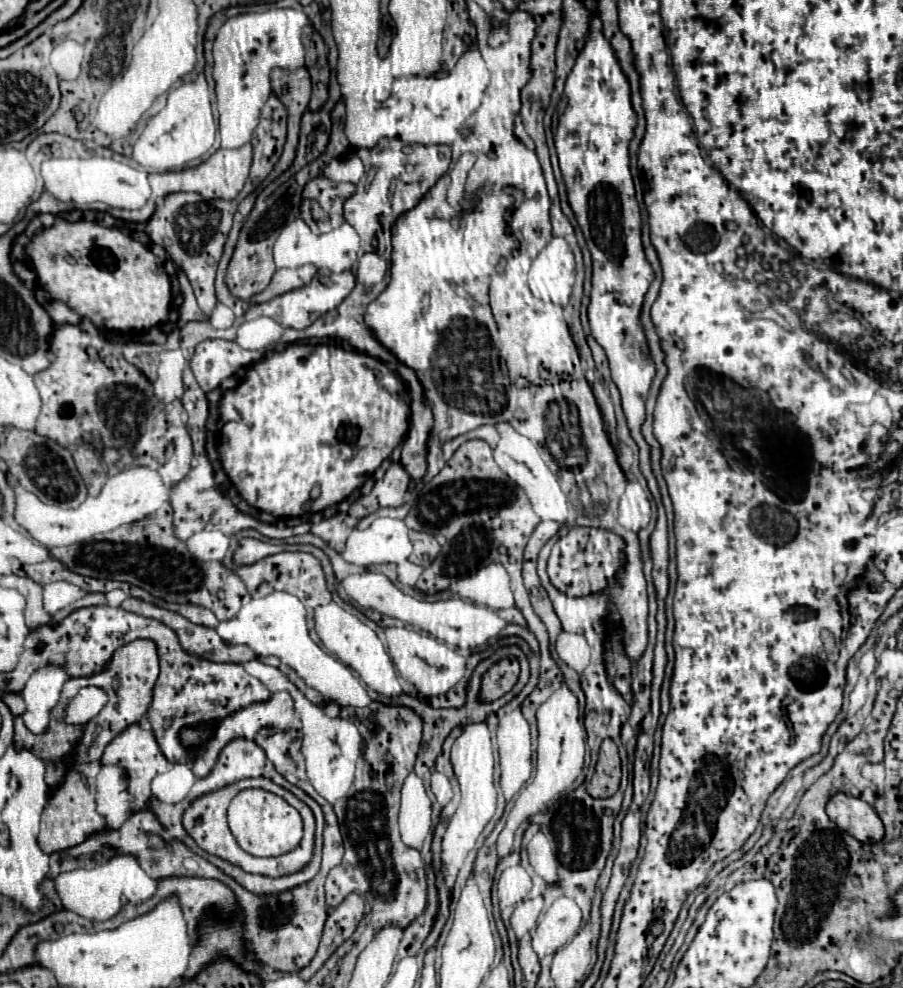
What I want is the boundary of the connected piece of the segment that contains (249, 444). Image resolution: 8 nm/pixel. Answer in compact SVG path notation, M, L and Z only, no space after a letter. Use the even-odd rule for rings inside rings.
M288 345L284 351L272 353L266 359L258 361L248 371L244 383L240 383L234 389L228 389L222 395L222 399L220 399L220 419L218 419L218 425L220 425L218 453L220 453L222 467L226 471L226 475L230 477L230 481L236 485L242 499L246 499L246 503L254 509L272 513L274 517L298 517L298 515L302 515L302 509L322 511L322 509L326 509L334 503L340 503L354 489L358 489L374 473L374 469L378 469L380 463L390 457L394 447L400 445L400 441L404 439L404 435L408 431L408 407L406 407L403 393L404 384L398 375L392 373L386 363L382 363L379 359L370 357L370 355L364 355L364 353L356 350L340 349L340 347L334 347L334 345L316 345L316 347ZM316 485L318 485L318 497L312 497L312 489Z

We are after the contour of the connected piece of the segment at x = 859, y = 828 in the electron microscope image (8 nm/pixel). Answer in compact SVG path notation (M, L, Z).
M838 793L828 801L826 811L840 829L862 843L878 843L884 837L884 825L878 813L862 799Z

